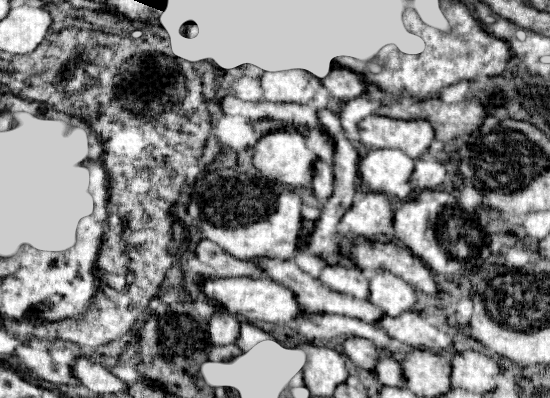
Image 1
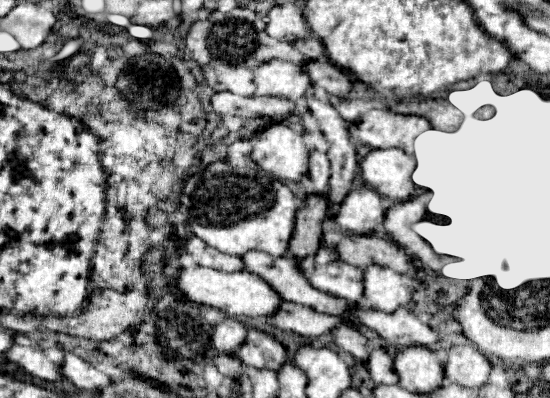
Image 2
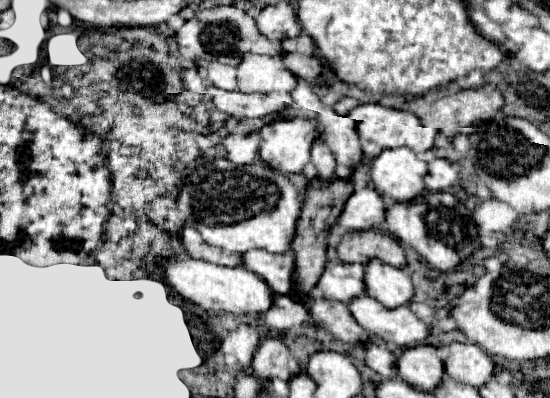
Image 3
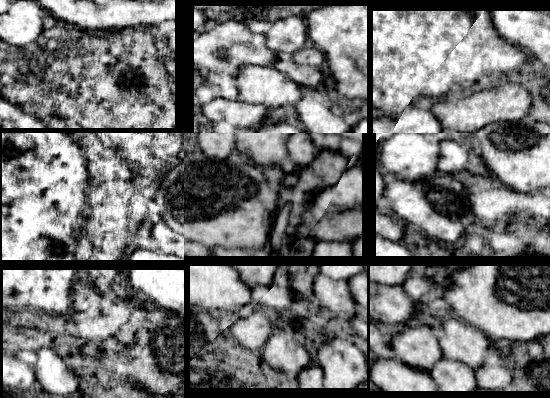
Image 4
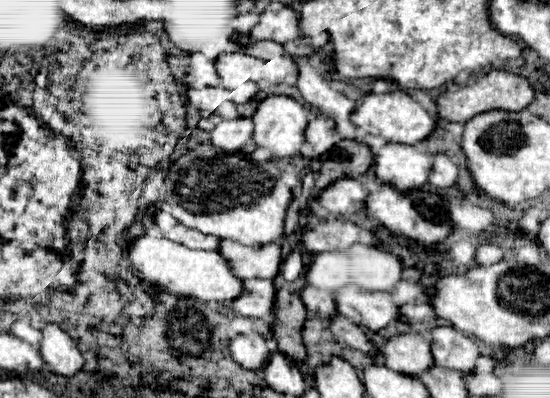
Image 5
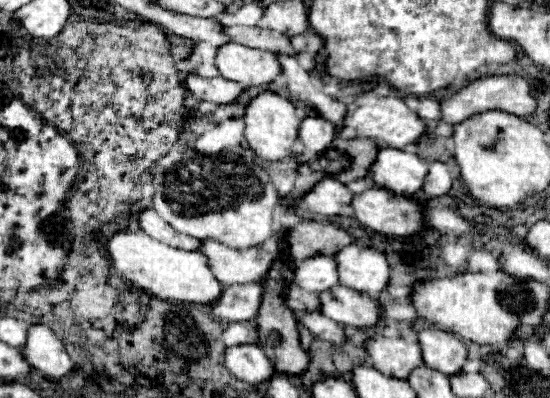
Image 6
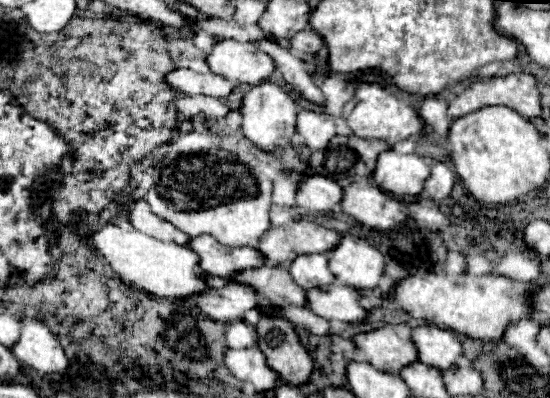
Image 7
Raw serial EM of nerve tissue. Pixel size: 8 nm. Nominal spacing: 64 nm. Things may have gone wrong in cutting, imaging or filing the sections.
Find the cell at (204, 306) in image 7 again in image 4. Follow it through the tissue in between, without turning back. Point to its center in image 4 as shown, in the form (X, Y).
(277, 295)

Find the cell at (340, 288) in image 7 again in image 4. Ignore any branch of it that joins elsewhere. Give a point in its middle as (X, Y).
(382, 303)

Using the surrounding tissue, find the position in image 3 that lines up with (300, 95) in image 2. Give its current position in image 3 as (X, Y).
(292, 94)

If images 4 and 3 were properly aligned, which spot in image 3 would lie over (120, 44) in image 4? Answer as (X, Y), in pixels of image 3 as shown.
(128, 40)

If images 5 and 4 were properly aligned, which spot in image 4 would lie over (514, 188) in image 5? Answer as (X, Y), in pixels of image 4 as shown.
(524, 176)

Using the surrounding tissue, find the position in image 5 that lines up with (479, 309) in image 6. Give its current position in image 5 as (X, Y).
(486, 303)

